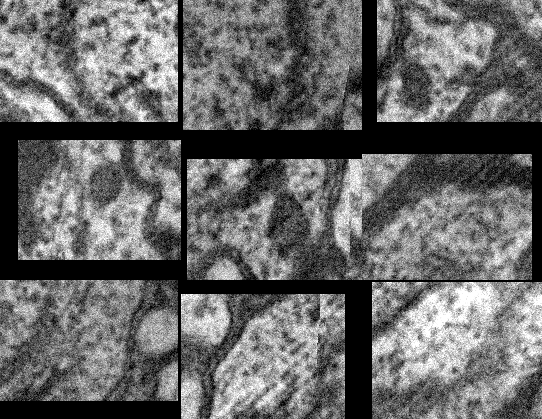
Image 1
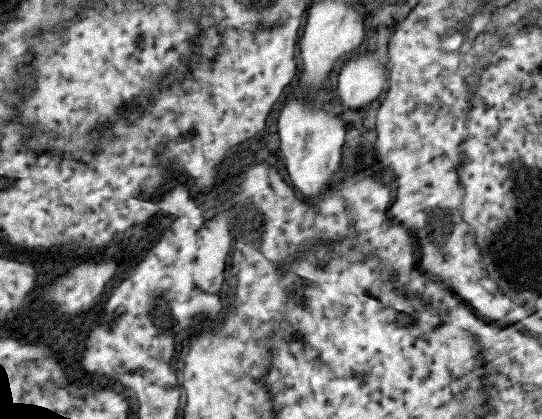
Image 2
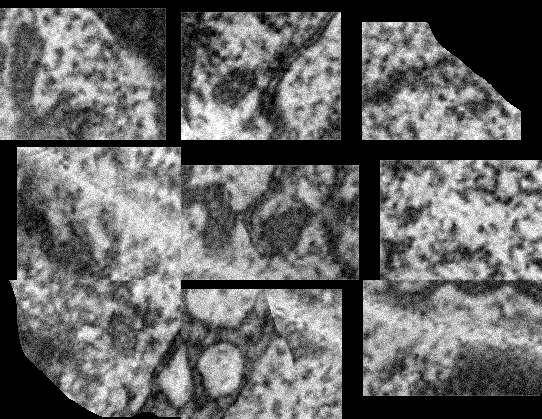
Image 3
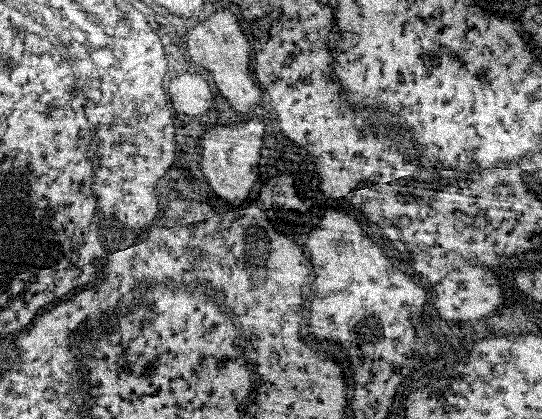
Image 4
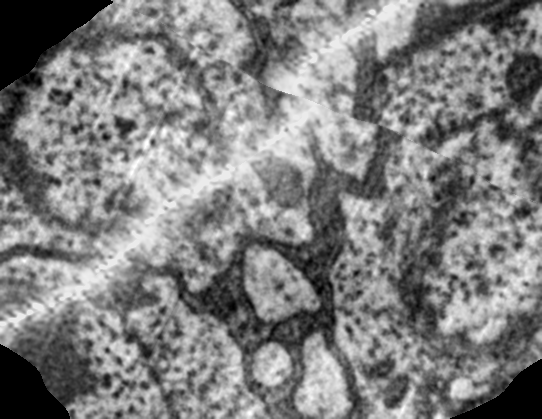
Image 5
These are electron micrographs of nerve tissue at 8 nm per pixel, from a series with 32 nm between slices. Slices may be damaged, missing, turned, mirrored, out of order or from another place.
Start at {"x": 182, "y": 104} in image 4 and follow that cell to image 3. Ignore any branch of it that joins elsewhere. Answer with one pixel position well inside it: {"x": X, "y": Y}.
{"x": 222, "y": 366}

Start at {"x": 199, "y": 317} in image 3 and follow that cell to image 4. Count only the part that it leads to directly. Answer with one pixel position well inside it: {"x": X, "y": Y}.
{"x": 230, "y": 153}

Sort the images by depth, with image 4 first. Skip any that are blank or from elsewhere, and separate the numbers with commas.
4, 5, 2, 1, 3

